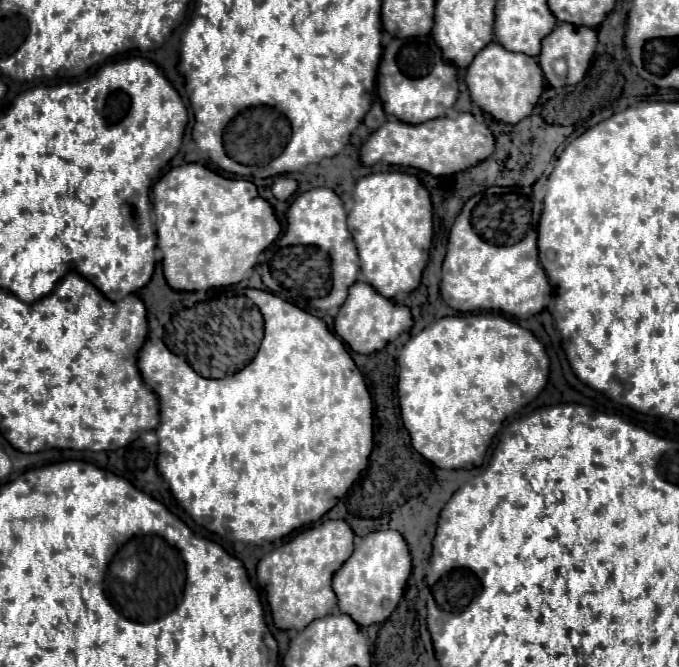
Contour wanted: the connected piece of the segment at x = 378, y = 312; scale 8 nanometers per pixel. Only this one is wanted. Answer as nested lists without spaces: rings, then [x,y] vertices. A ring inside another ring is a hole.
[[[356,281],[350,289],[348,299],[344,301],[344,305],[340,307],[340,311],[336,315],[334,329],[340,335],[340,339],[350,345],[352,351],[370,355],[374,351],[384,349],[390,341],[398,339],[404,331],[410,331],[412,325],[414,325],[412,313],[406,305],[398,305],[398,303],[382,297],[370,283]]]

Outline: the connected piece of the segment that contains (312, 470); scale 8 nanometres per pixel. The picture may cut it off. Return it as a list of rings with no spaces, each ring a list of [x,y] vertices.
[[[246,289],[244,293],[254,305],[258,305],[258,309],[264,315],[264,339],[260,343],[260,349],[258,349],[256,357],[244,369],[240,369],[238,373],[234,373],[230,377],[224,377],[224,379],[206,379],[206,377],[198,375],[182,357],[174,355],[160,338],[147,339],[144,347],[138,353],[138,369],[140,369],[146,385],[160,399],[160,425],[156,429],[158,447],[160,447],[160,451],[158,451],[158,471],[168,481],[170,491],[174,493],[174,497],[182,503],[182,507],[190,513],[190,517],[198,525],[206,527],[208,531],[212,531],[212,533],[216,533],[224,539],[228,537],[228,539],[234,539],[234,541],[260,545],[264,541],[282,539],[282,537],[290,535],[292,531],[318,521],[324,513],[328,513],[334,507],[334,503],[358,479],[360,471],[368,463],[368,455],[370,455],[372,445],[374,445],[372,399],[370,399],[370,393],[366,389],[364,377],[358,371],[356,363],[352,361],[350,353],[346,351],[344,343],[328,331],[326,323],[320,317],[314,317],[314,315],[298,309],[296,305],[292,305],[292,303],[288,303],[288,301],[268,293],[268,291]]]

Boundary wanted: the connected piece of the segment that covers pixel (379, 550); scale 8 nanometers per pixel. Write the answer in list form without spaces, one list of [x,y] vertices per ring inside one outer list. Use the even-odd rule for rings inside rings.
[[[392,529],[368,533],[354,549],[352,557],[334,575],[334,593],[338,607],[348,613],[360,627],[386,621],[402,599],[406,581],[412,573],[412,557],[404,537]]]

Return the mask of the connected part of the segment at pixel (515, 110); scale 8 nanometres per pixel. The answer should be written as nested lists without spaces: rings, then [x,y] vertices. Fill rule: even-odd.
[[[492,41],[468,65],[466,85],[470,89],[472,101],[480,109],[484,109],[502,123],[514,125],[532,113],[544,89],[544,75],[536,57],[524,53],[512,53],[504,49],[500,43]]]

